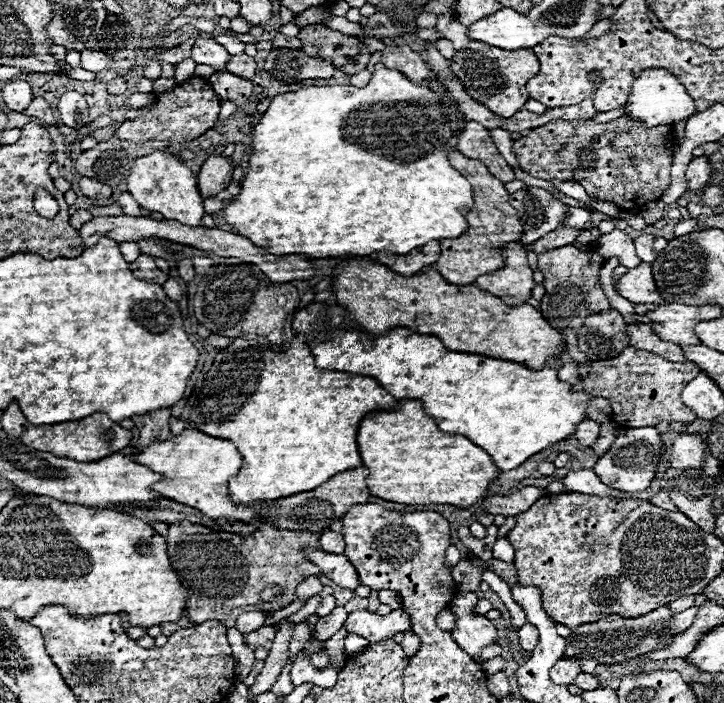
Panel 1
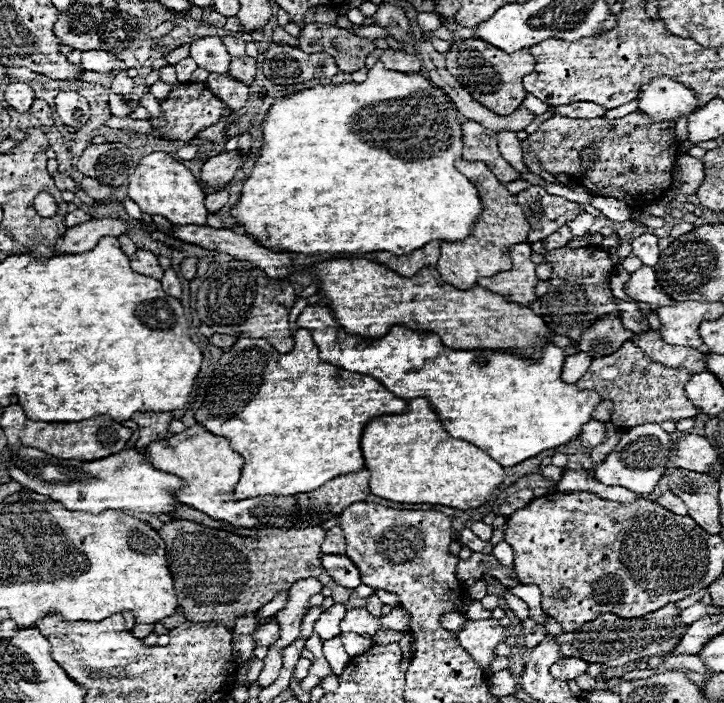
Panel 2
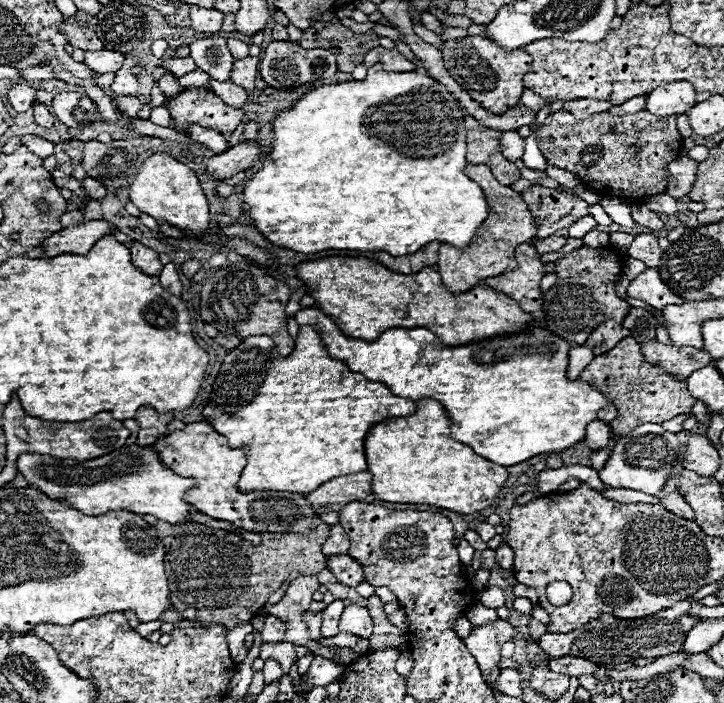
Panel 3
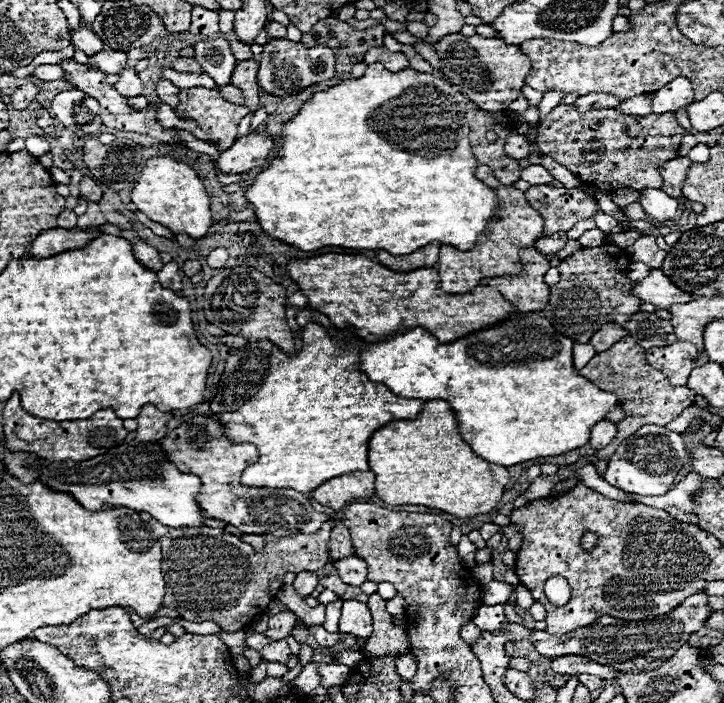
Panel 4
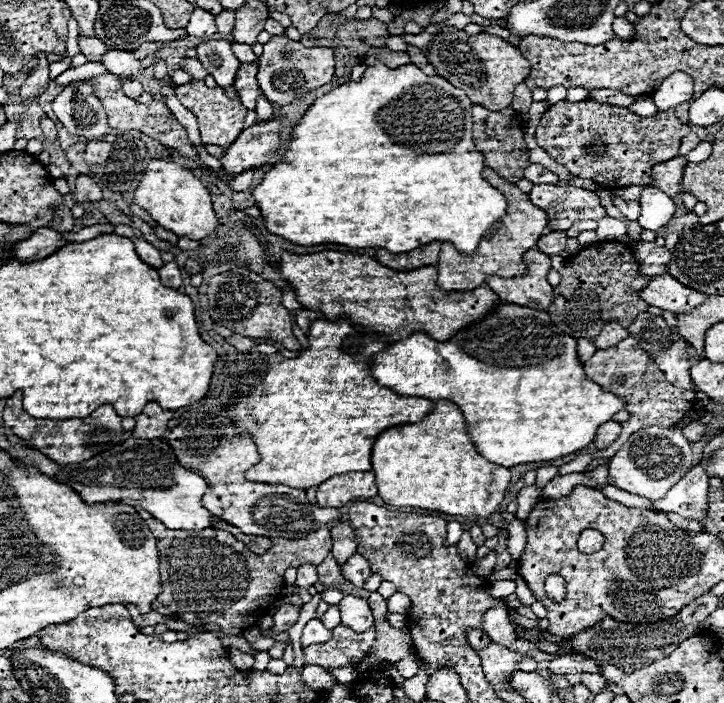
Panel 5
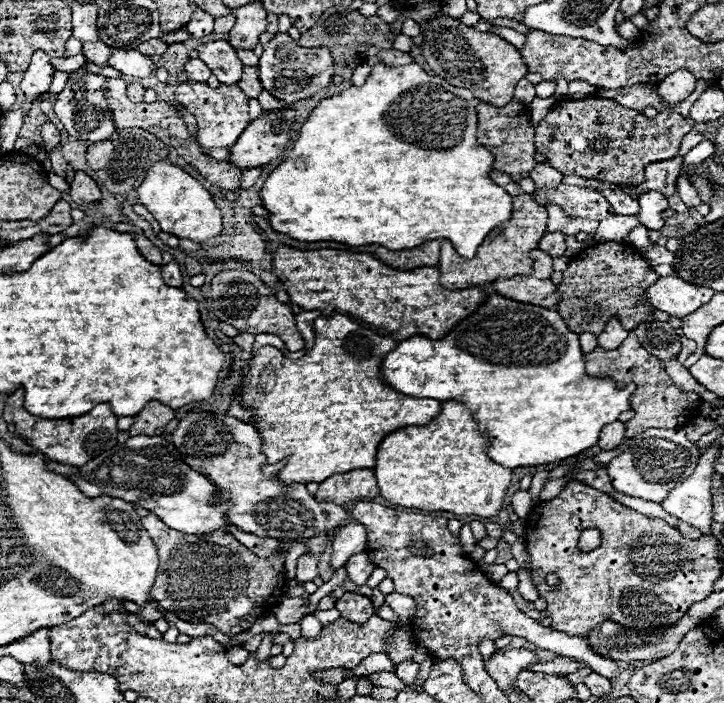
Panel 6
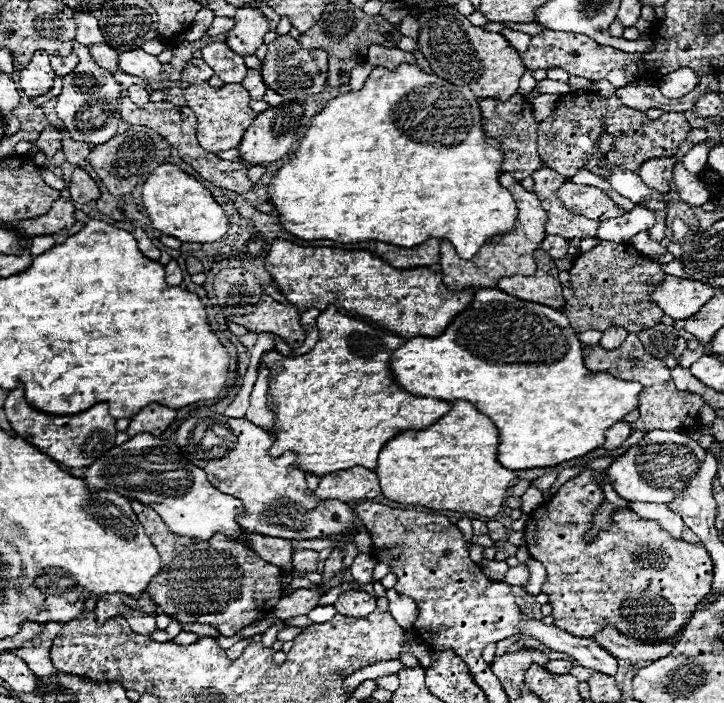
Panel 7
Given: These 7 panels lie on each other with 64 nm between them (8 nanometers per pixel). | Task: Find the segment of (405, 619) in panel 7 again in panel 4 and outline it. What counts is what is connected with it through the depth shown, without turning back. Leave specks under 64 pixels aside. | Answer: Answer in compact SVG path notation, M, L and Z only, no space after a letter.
M394 596L392 600L388 600L388 604L386 604L386 608L388 608L388 612L392 614L392 616L398 616L398 614L404 614L404 610L406 610L406 600L402 598L402 596Z

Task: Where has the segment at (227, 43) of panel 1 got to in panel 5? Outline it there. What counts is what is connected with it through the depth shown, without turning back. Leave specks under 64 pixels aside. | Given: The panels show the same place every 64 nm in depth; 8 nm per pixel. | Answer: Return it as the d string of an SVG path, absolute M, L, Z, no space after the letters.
M232 44L232 50L234 50L234 54L236 54L236 58L238 58L240 62L256 62L256 60L258 60L258 56L252 52L250 46Z

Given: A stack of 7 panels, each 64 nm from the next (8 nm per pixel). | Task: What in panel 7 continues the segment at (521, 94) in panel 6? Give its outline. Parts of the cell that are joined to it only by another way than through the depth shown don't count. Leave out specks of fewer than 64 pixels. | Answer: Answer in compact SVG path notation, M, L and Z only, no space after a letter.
M526 68L526 70L524 70L524 76L522 76L522 80L520 80L520 88L518 88L518 92L522 92L522 94L528 98L534 86L536 86L536 80L534 80L534 76L532 76L532 70Z

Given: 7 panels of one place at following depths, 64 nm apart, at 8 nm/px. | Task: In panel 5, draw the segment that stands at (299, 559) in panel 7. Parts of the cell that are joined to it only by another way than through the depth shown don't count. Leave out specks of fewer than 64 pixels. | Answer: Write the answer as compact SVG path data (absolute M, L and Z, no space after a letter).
M304 564L298 568L298 578L296 578L296 584L304 590L308 590L308 586L316 584L318 582L318 574L316 574L316 566L314 564Z

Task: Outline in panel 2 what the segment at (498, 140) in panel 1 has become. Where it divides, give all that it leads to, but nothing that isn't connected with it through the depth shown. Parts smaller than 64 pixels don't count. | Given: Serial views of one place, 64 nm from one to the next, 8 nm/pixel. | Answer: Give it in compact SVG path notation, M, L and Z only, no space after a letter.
M500 131L497 133L498 150L502 157L518 172L528 172L526 165L522 163L522 150L520 148L520 140L515 132Z

